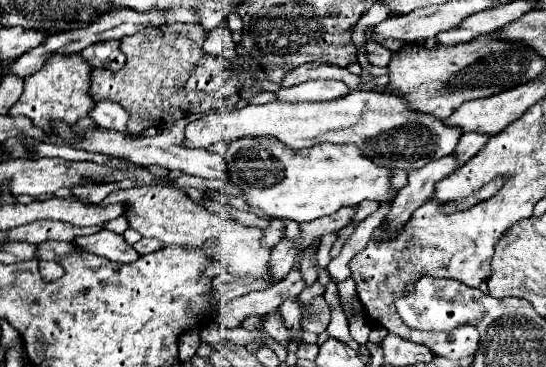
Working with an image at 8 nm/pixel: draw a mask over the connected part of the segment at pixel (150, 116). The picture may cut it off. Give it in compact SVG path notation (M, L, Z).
M171 23L163 27L147 27L121 41L121 51L127 55L127 63L119 71L93 69L91 73L91 97L111 99L129 111L127 133L141 135L149 127L163 127L165 123L187 117L189 113L209 113L215 109L215 99L201 93L187 93L181 89L183 79L191 75L203 57L205 31L197 23Z

